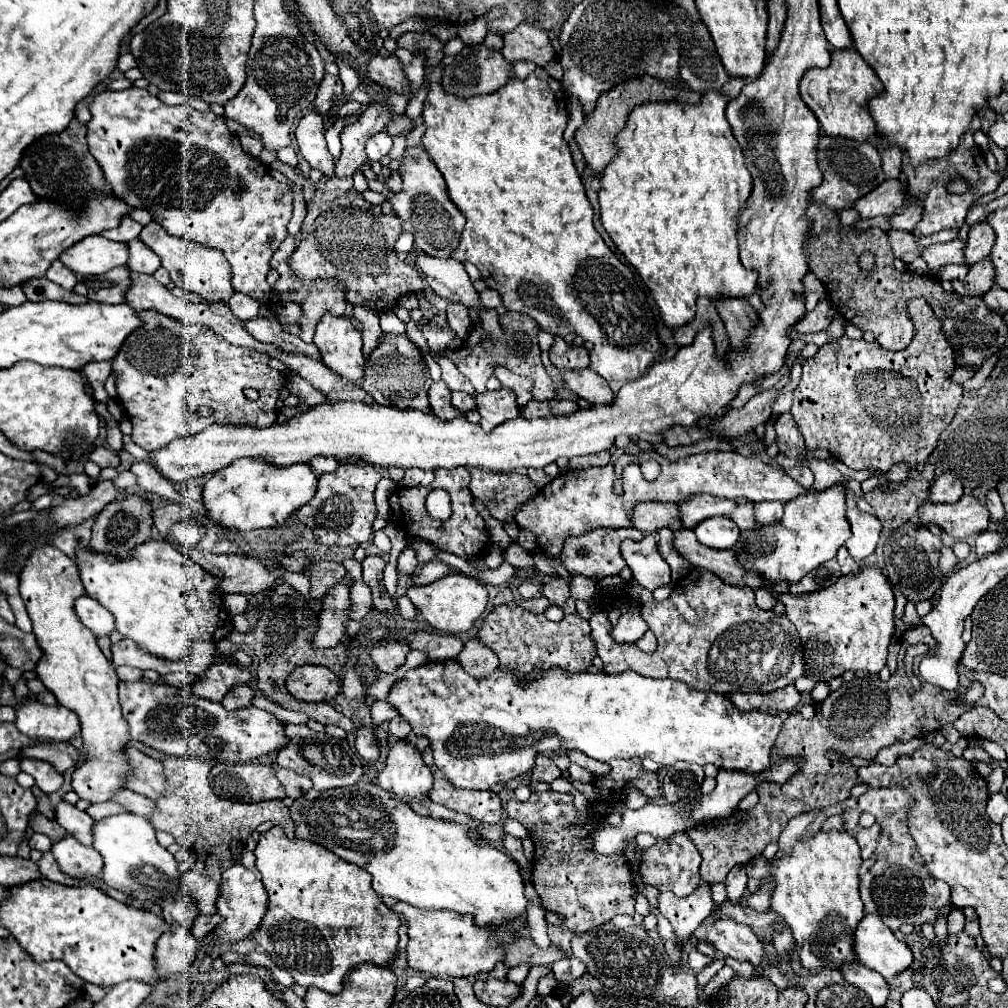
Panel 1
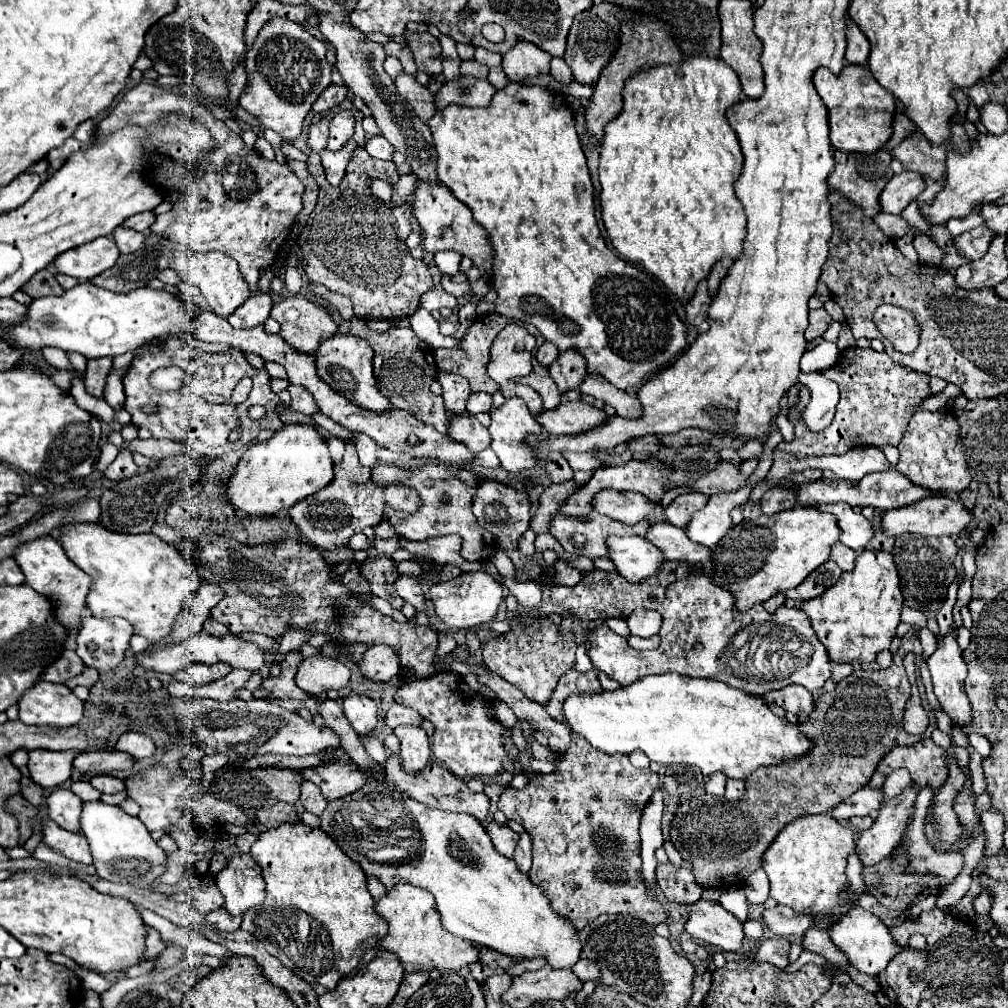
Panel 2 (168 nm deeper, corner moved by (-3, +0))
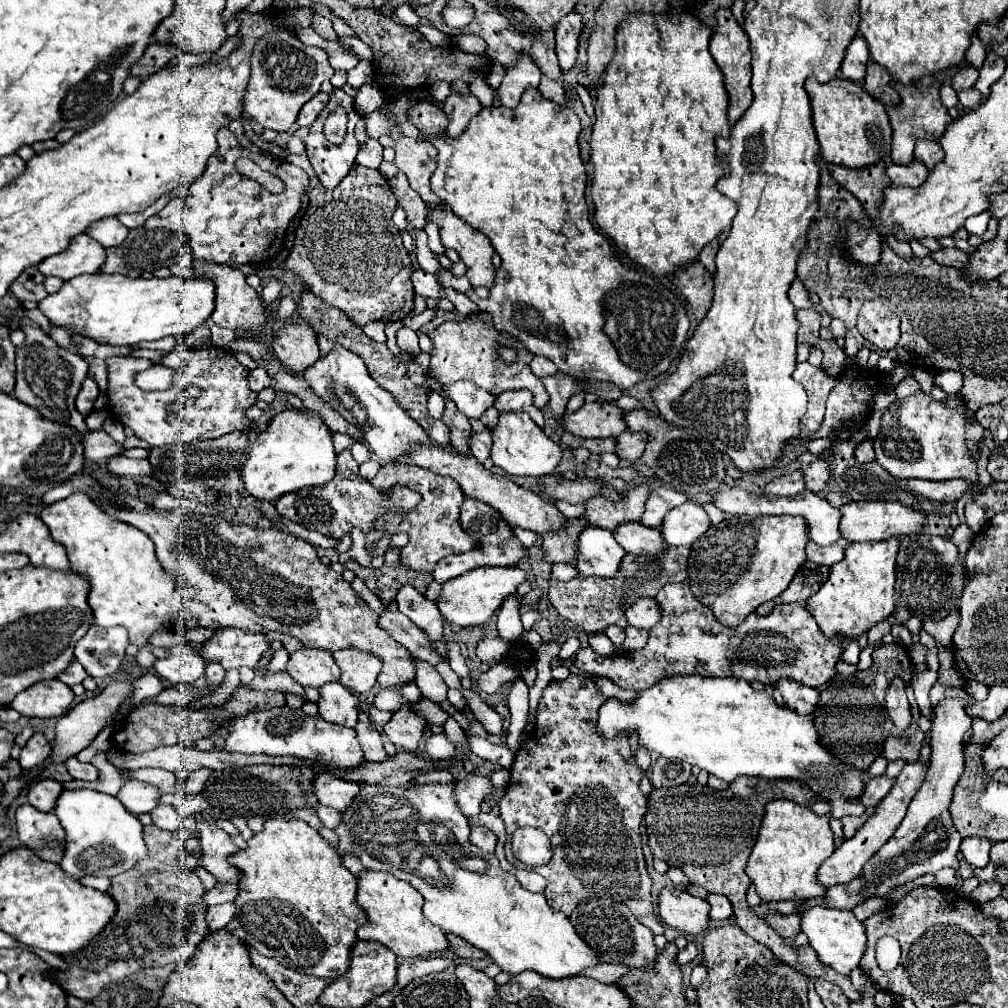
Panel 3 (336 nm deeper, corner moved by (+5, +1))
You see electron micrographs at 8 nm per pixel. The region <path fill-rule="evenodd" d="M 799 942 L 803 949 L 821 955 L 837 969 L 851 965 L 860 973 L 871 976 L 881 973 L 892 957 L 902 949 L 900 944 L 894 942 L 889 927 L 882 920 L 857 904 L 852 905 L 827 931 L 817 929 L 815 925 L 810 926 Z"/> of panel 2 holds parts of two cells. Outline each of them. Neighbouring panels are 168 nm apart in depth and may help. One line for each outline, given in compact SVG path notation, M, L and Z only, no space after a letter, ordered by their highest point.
M857 904L852 905L847 913L840 916L839 920L827 929L827 933L835 948L846 956L848 964L866 975L877 976L902 949L900 944L894 942L889 927L882 920Z
M815 925L810 926L808 930L803 933L799 942L803 949L821 955L828 963L831 963L837 969L845 968L849 965L846 956L843 956L842 952L839 952L839 950L835 948L827 931L817 929Z

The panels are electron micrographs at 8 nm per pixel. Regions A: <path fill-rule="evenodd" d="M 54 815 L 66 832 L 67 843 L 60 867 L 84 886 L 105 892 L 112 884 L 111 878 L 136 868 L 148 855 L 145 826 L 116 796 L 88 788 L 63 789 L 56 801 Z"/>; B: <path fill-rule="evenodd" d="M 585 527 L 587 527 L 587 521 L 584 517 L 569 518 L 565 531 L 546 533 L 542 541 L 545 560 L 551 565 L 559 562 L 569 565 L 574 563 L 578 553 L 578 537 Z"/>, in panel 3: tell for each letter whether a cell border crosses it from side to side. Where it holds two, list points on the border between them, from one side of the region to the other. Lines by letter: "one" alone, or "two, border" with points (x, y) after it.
A: two, border (78, 879), (82, 875), (106, 875), (110, 879)
B: one

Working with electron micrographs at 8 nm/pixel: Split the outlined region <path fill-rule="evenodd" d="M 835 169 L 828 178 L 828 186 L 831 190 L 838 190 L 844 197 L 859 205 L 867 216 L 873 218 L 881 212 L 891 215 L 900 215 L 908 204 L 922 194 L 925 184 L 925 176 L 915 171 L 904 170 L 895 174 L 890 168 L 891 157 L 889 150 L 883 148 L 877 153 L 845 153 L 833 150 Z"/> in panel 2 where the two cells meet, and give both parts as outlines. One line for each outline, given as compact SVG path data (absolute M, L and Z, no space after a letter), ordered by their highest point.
M883 148L877 153L845 153L840 150L833 150L835 169L828 178L828 186L831 190L838 190L844 197L859 205L867 216L873 218L881 213L880 195L886 182L894 173L890 168L891 157L889 150Z
M904 170L895 174L886 182L880 195L881 212L891 215L900 215L908 204L922 194L925 184L925 176L915 171Z

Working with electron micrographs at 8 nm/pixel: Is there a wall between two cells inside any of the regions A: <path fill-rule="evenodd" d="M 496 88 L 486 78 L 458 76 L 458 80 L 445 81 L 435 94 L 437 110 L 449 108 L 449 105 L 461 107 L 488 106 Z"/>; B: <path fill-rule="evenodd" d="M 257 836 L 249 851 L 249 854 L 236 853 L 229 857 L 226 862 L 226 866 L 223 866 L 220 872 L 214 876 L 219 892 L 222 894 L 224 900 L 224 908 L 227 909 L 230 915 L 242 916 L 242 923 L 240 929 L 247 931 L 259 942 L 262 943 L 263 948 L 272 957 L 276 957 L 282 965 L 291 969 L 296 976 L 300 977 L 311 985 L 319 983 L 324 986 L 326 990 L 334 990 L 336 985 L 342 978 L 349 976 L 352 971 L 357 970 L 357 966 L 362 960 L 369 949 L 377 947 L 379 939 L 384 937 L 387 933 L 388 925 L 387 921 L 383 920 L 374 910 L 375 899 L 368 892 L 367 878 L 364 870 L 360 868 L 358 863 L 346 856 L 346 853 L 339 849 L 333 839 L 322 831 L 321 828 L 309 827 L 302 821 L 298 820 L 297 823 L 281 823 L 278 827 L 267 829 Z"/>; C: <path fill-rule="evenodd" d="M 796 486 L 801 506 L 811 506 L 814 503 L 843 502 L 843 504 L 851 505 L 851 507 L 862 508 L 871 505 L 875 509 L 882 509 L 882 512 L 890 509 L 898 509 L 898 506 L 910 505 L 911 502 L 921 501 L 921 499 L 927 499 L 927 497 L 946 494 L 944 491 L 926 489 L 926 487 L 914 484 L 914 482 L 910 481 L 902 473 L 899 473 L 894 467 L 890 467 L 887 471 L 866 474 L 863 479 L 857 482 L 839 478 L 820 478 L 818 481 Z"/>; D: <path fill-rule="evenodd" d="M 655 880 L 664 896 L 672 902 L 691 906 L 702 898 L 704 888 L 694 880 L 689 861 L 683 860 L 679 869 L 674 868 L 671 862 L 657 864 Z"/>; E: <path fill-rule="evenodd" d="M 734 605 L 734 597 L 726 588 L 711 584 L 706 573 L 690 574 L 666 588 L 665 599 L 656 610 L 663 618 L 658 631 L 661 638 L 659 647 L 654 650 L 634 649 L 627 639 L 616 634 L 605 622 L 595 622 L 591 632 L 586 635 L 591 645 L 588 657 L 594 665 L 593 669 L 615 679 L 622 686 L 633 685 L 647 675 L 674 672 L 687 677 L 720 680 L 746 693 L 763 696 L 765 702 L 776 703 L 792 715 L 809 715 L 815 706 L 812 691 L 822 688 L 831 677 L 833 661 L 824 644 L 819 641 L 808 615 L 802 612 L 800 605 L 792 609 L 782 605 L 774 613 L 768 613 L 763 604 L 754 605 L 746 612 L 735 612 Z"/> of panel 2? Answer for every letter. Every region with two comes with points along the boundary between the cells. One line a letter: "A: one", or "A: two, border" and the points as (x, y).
A: one
B: two, border (249, 853), (260, 867), (264, 882), (264, 900), (260, 905), (248, 908), (242, 916)
C: one
D: one
E: two, border (811, 692), (801, 684), (788, 684), (784, 687), (770, 690), (763, 696)

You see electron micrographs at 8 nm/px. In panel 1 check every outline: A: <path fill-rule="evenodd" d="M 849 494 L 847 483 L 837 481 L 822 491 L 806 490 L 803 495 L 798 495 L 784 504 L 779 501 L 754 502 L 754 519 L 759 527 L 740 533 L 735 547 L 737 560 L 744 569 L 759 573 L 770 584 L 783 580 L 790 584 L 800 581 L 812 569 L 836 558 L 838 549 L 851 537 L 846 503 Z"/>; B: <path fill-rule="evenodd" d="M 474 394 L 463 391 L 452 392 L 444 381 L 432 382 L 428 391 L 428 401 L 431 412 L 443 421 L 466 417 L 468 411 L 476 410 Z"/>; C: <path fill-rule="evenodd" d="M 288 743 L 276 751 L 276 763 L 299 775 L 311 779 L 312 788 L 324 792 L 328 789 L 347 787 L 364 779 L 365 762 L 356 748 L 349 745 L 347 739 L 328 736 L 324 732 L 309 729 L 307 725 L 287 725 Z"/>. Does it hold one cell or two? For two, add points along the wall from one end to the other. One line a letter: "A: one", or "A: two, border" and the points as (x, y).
A: two, border (784, 504), (782, 516), (777, 523), (764, 524), (759, 527)
B: two, border (452, 392), (450, 403), (465, 414)
C: one

